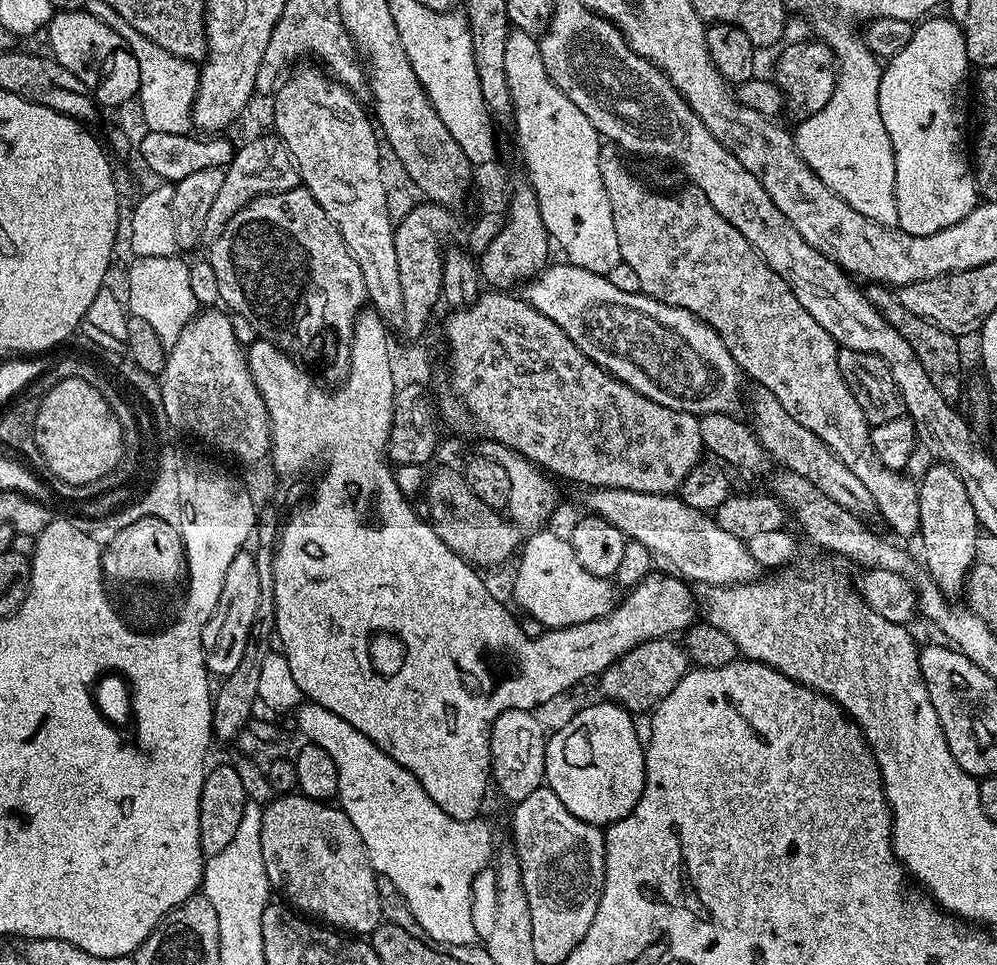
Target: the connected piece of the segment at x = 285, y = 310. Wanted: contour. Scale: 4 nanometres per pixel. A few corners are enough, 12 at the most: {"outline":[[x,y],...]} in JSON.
{"outline":[[301,186],[254,198],[206,259],[223,307],[325,381],[368,291]]}

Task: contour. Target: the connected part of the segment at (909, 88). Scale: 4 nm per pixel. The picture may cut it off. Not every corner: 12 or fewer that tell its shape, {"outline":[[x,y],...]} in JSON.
{"outline":[[921,19],[883,65],[896,224],[976,209],[964,29]]}

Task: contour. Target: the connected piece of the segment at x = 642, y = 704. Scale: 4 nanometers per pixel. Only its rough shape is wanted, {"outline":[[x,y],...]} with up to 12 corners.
{"outline":[[675,639],[622,654],[598,677],[605,701],[648,714],[690,671]]}

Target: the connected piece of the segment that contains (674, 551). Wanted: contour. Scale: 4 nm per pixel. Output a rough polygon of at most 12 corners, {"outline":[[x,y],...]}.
{"outline":[[596,488],[584,504],[691,583],[749,584],[745,541],[677,495]]}

